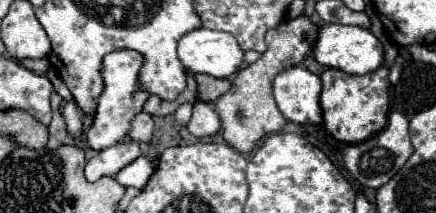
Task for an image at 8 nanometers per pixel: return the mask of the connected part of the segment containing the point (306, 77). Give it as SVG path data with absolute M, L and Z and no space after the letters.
M303 65L281 71L273 81L273 95L279 111L293 123L321 125L323 109L319 105L321 79Z

